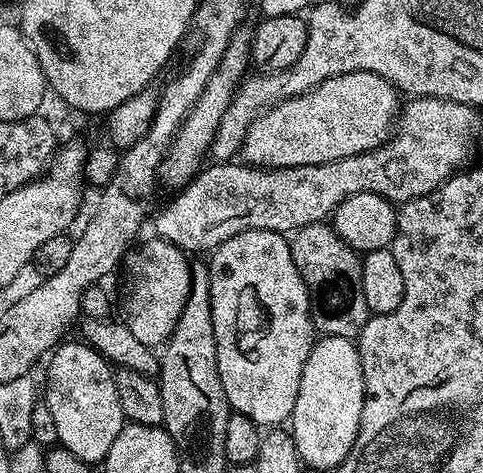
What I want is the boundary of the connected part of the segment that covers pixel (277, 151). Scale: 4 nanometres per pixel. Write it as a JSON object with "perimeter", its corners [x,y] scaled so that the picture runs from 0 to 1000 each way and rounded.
{"perimeter":[[[739,148],[687,161],[650,190],[545,233],[501,298],[497,334],[528,355],[652,351],[781,317],[807,292],[828,241],[828,192],[795,161]]]}

